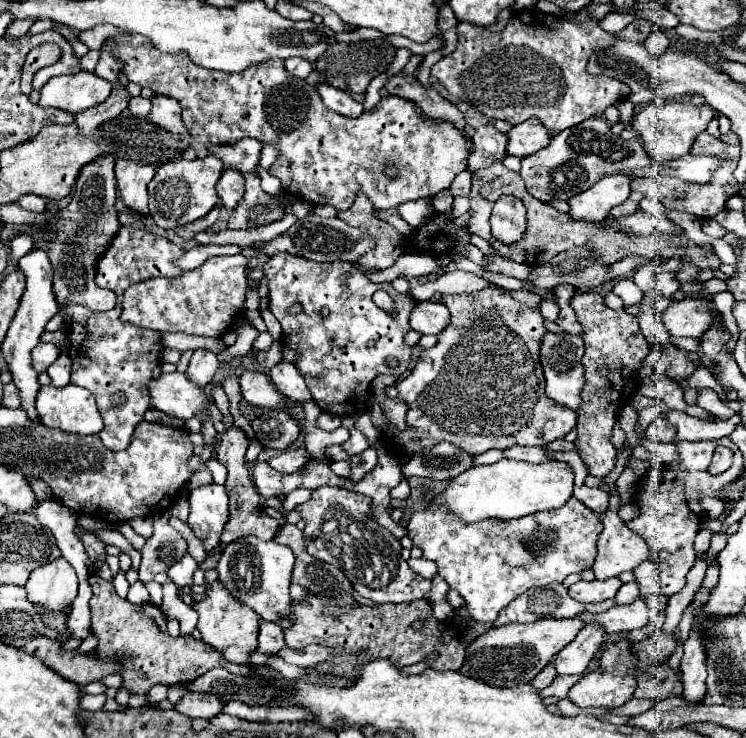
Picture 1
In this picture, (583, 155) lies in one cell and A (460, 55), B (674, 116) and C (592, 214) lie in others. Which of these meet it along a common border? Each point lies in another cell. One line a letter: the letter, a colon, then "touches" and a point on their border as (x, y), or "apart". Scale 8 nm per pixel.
A: touches (577, 124)
B: touches (656, 158)
C: touches (598, 180)

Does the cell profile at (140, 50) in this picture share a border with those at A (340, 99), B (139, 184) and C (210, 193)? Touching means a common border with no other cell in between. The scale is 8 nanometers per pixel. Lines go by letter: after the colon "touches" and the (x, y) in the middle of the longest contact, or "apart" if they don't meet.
A: touches (332, 110)
B: apart
C: touches (201, 158)

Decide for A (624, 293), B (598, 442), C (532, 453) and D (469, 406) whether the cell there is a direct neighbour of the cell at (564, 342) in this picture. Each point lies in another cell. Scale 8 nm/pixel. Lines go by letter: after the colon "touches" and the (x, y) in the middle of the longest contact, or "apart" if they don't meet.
A: apart
B: touches (582, 373)
C: apart
D: touches (544, 380)

